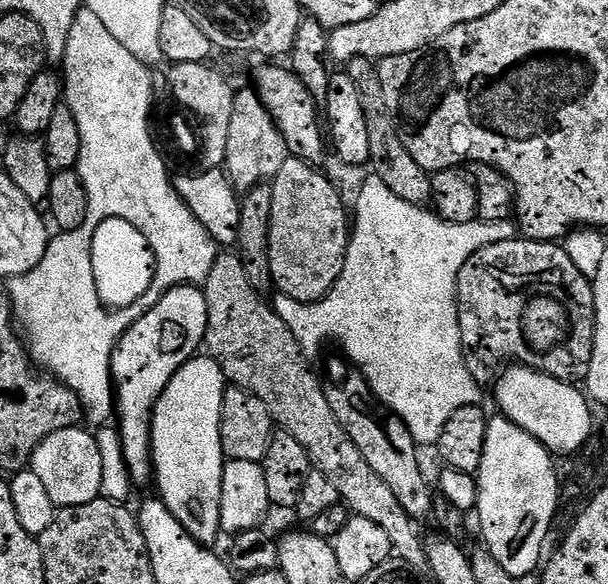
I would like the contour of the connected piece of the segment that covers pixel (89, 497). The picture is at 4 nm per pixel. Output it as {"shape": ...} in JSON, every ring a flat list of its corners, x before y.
{"shape":[[71,426,65,430,56,430,38,448,32,457,31,469,41,479,50,500,57,508,90,504,101,497,102,488,102,452,98,452,95,433]]}

